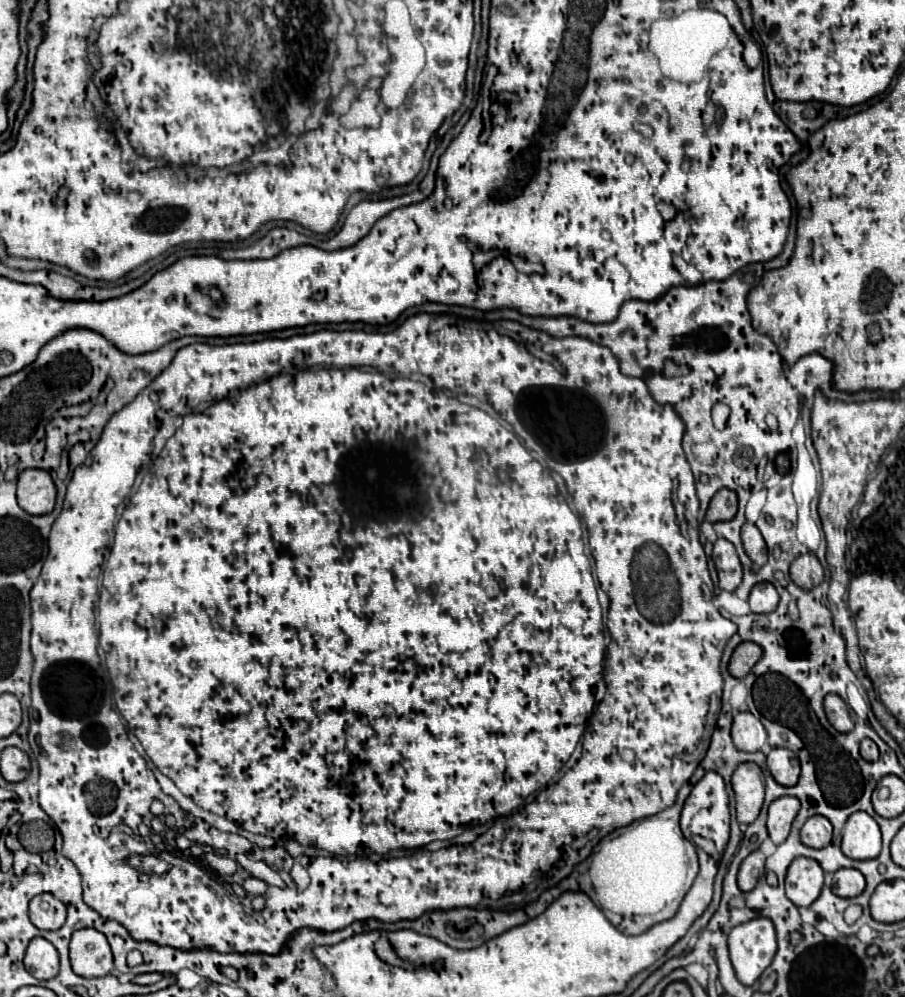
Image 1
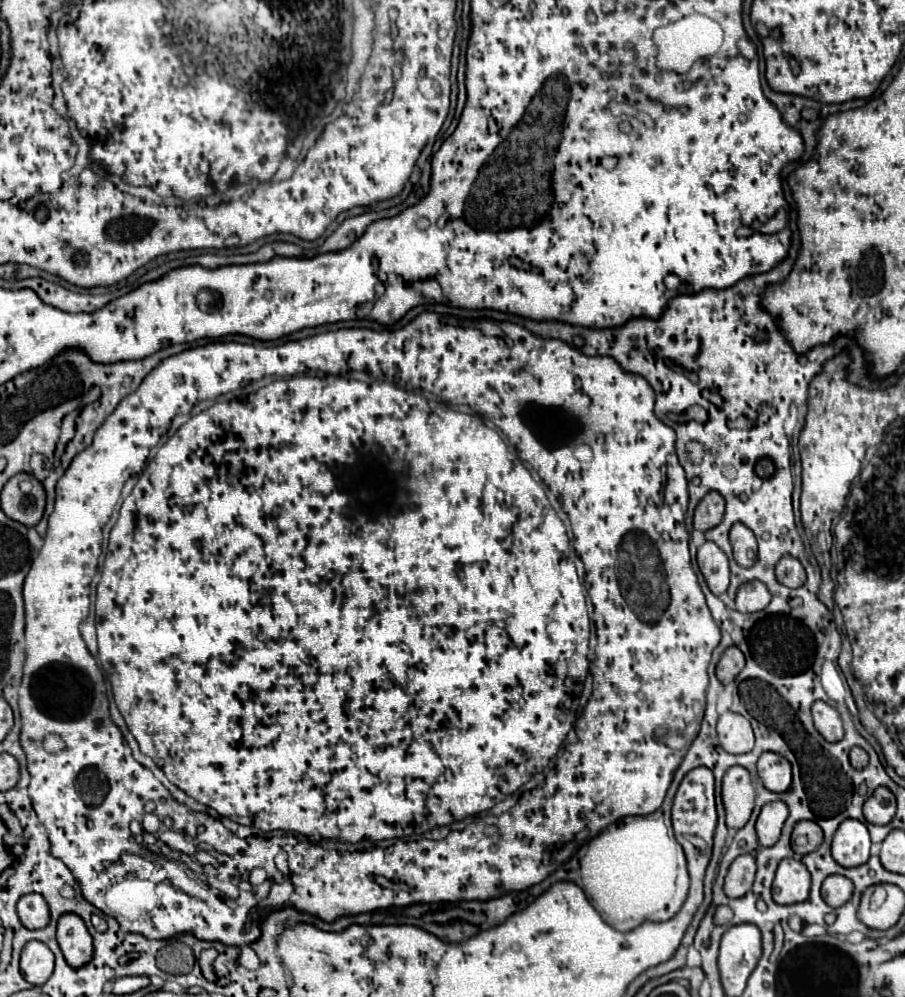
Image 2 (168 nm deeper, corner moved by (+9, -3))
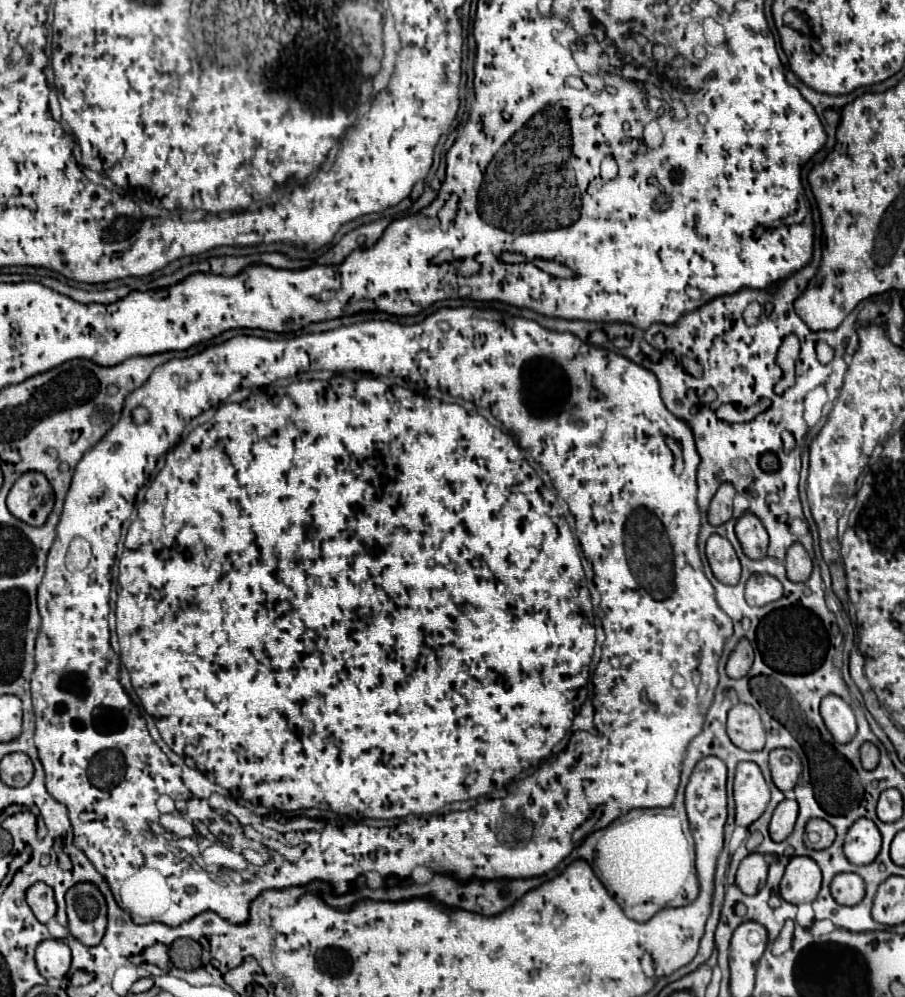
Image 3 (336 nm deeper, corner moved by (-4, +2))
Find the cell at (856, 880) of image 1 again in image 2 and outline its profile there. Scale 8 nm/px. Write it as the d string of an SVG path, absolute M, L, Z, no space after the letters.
M829 875L823 881L821 895L823 895L823 899L825 899L827 905L841 907L841 905L845 905L851 899L851 895L853 895L853 883L847 877L843 877L843 875Z

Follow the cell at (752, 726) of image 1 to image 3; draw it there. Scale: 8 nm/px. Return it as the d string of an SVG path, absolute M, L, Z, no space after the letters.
M738 702L728 712L728 736L742 750L764 748L764 726L760 714L750 706Z

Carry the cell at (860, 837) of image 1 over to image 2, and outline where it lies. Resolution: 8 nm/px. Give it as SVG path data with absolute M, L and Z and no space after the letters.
M845 819L833 835L833 859L843 867L857 867L867 863L871 839L865 823Z

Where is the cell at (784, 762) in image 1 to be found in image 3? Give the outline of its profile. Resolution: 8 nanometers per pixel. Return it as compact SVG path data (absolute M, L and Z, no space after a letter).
M776 748L770 752L770 770L772 770L772 780L776 788L786 792L796 786L798 776L802 772L802 762L798 754L794 754L794 750Z

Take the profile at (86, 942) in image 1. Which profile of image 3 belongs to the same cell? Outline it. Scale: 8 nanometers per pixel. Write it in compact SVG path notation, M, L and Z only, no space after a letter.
M78 882L66 892L70 934L84 946L96 946L106 928L106 900L92 882Z

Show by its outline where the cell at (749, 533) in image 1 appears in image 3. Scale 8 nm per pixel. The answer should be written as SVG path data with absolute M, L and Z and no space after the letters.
M744 514L742 518L736 520L736 536L748 558L756 560L756 558L766 556L768 532L754 514Z

